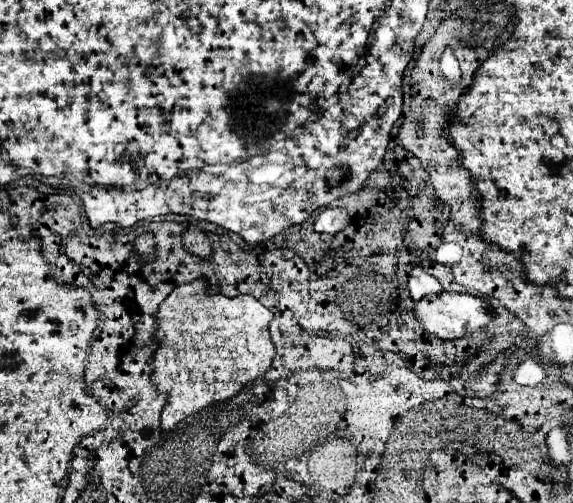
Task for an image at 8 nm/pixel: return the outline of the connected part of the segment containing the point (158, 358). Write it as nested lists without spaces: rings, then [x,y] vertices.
[[[202,276],[190,284],[176,286],[158,308],[156,334],[158,344],[152,354],[150,382],[168,396],[160,426],[170,432],[186,416],[200,414],[210,406],[234,398],[244,388],[252,388],[272,366],[276,356],[268,326],[274,314],[252,296],[226,298],[208,288]]]

